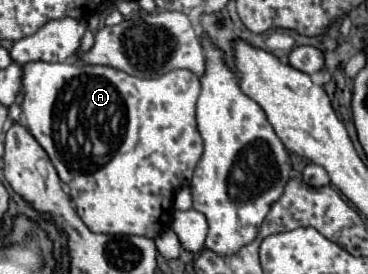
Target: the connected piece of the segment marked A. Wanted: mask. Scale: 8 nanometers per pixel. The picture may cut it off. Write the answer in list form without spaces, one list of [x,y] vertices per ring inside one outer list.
[[[33,62],[33,64],[25,64],[25,74],[23,74],[23,90],[25,90],[25,100],[23,100],[23,124],[27,126],[27,130],[33,134],[33,138],[41,144],[41,148],[47,152],[49,160],[53,162],[53,166],[57,168],[57,174],[61,178],[63,184],[69,186],[71,198],[75,200],[77,206],[77,214],[79,218],[87,224],[87,228],[91,232],[103,232],[103,234],[139,234],[139,236],[147,236],[147,238],[155,238],[157,234],[161,234],[165,228],[169,228],[171,224],[171,212],[173,212],[173,196],[177,192],[177,188],[181,188],[183,184],[191,182],[191,174],[203,154],[203,140],[197,132],[197,122],[195,122],[195,104],[201,92],[201,84],[199,78],[189,72],[189,70],[171,70],[159,78],[137,78],[131,76],[127,72],[121,72],[117,68],[111,66],[91,66],[91,64],[83,64],[83,66],[75,66],[75,64],[65,64],[65,62],[57,62],[57,64],[49,64],[49,62]]]

